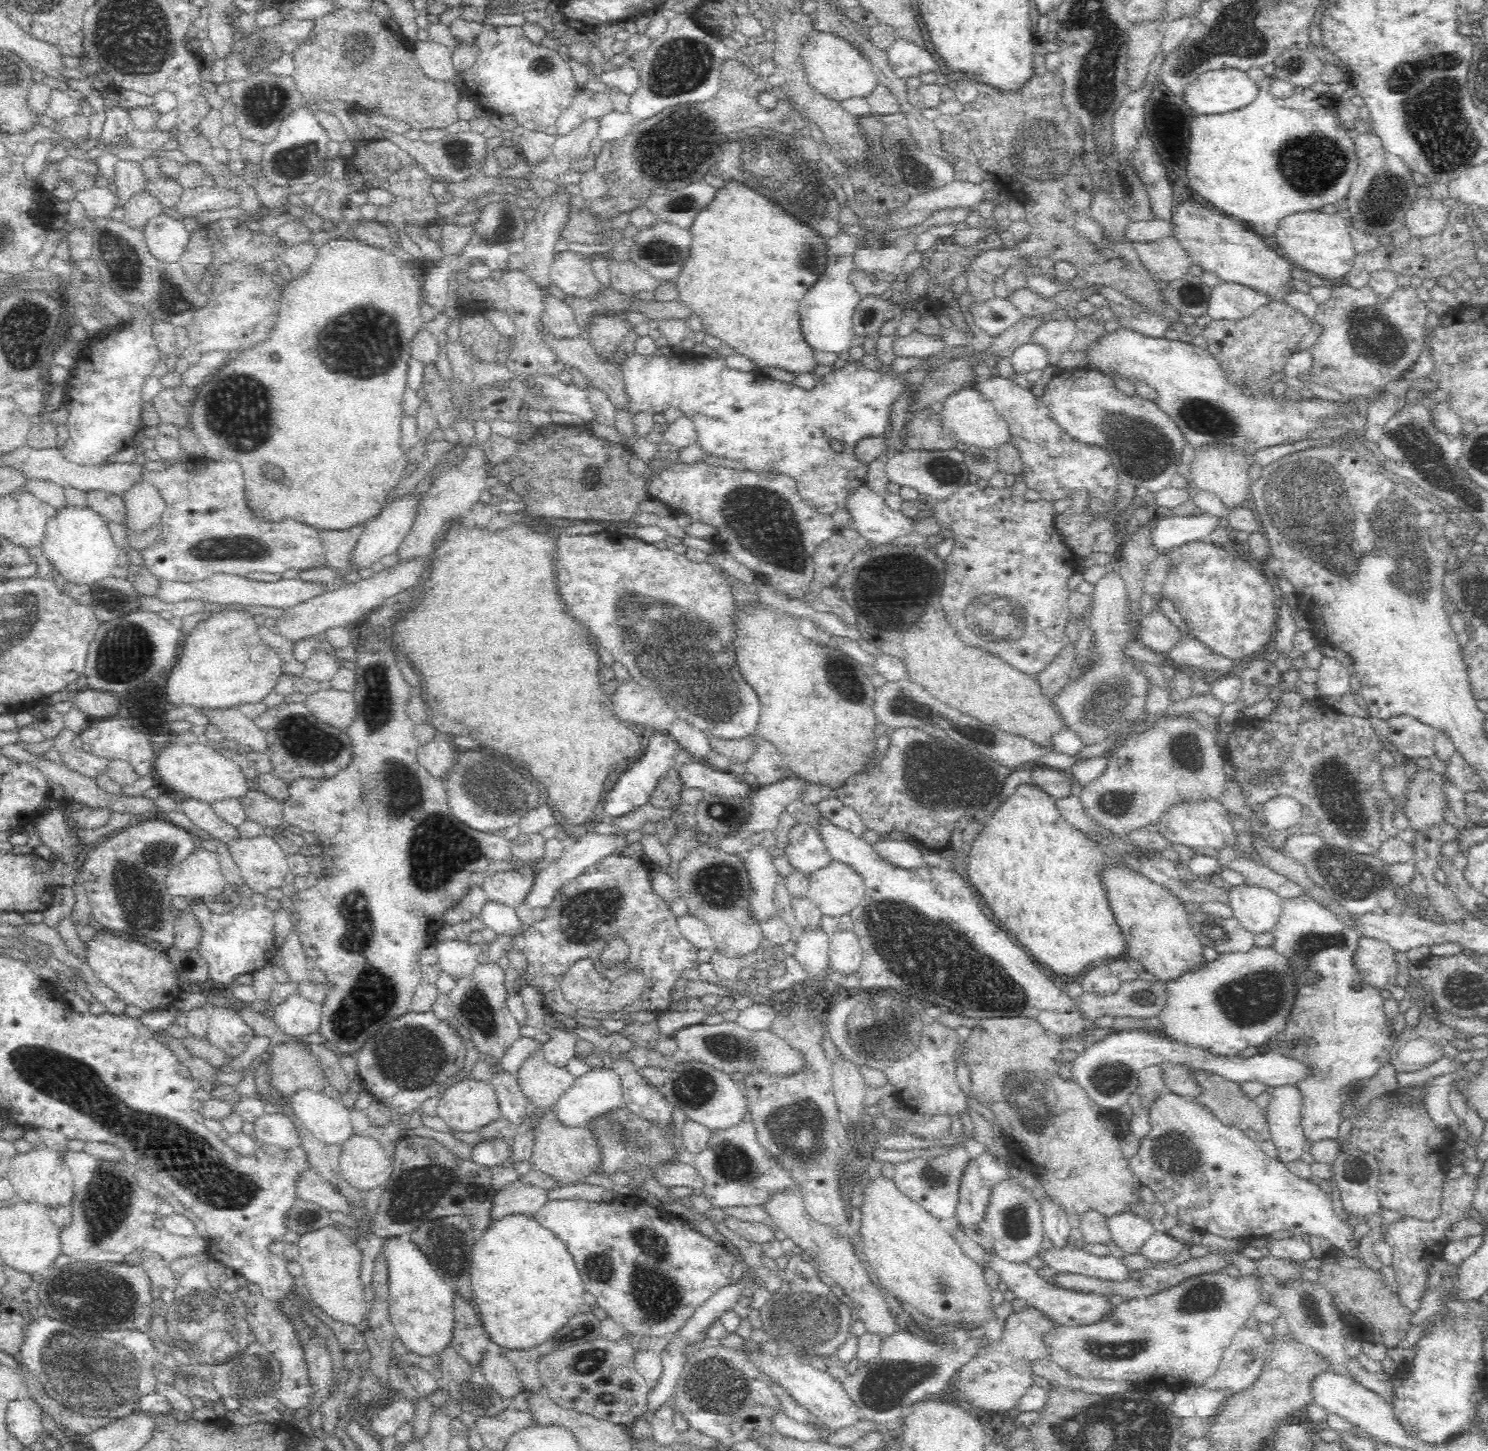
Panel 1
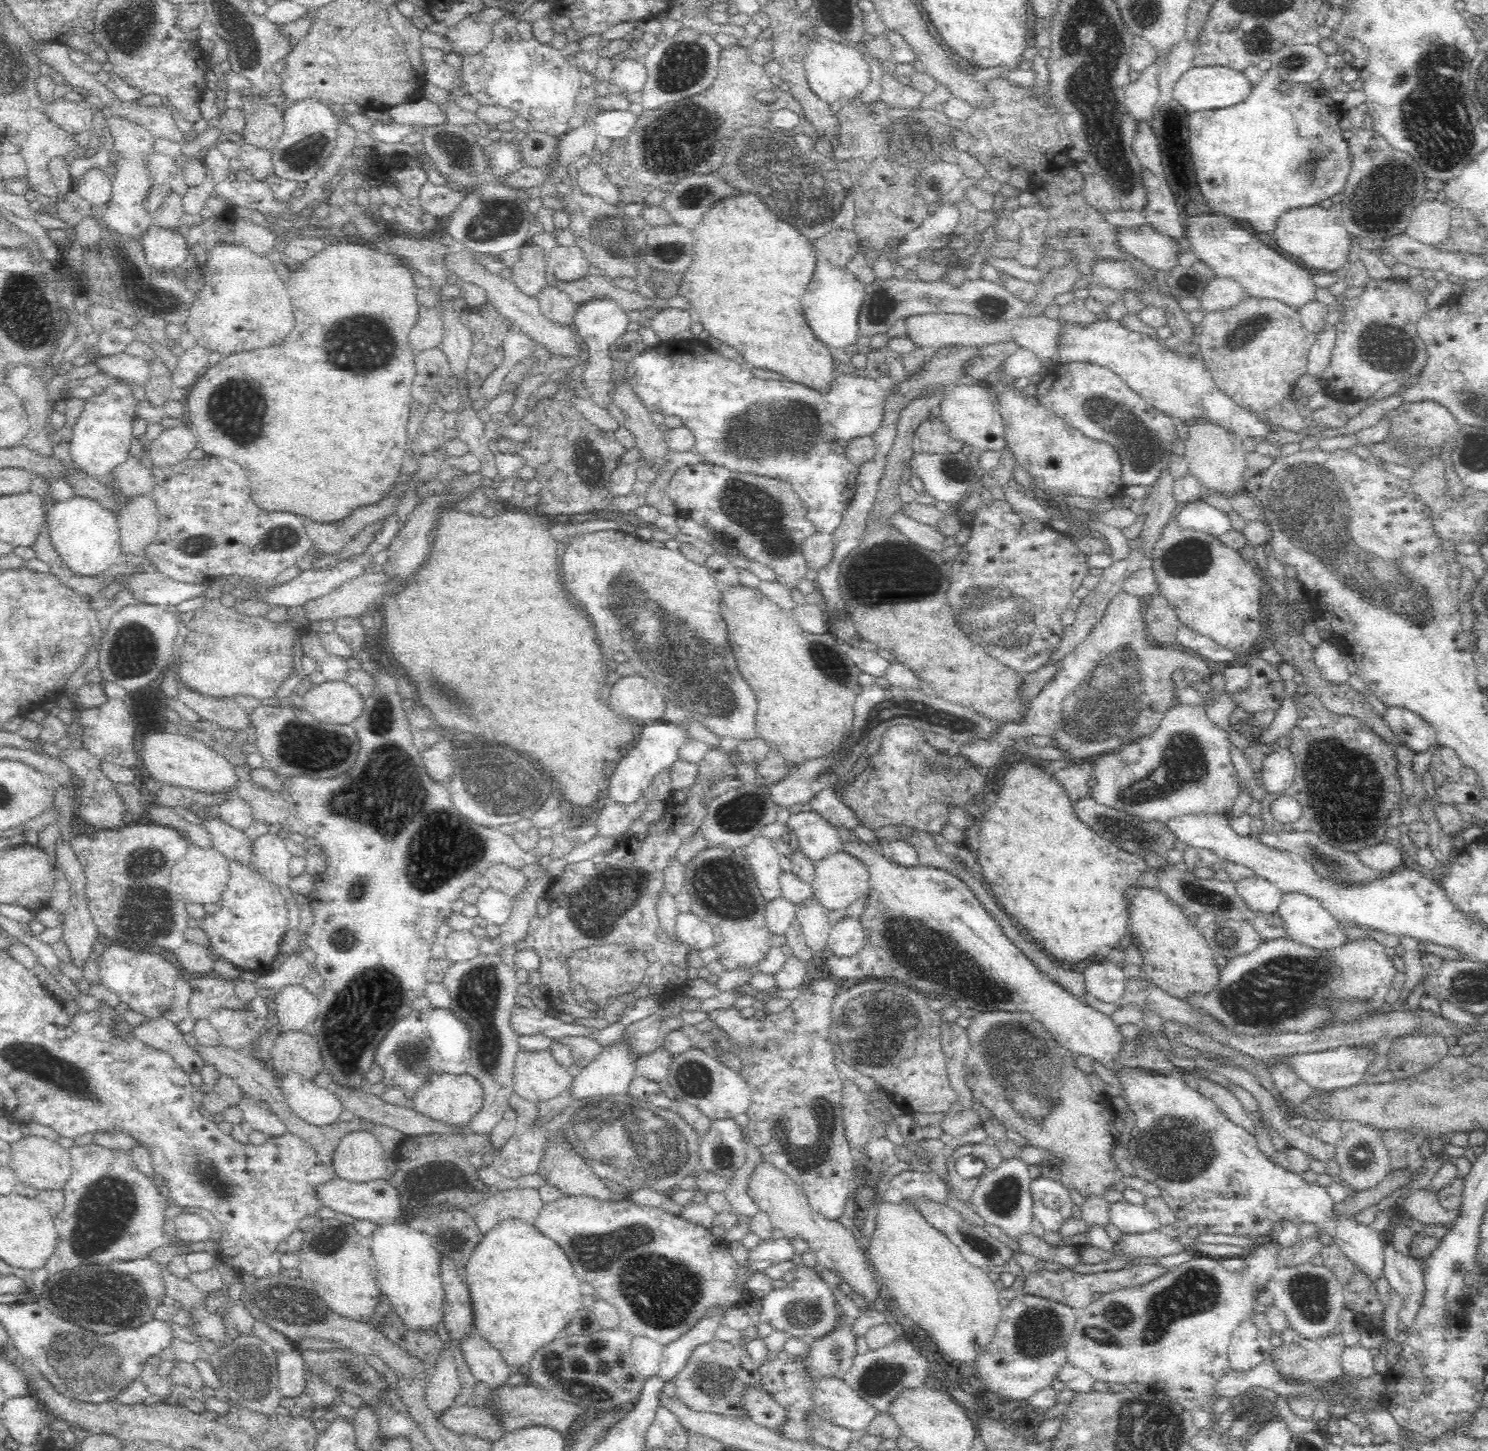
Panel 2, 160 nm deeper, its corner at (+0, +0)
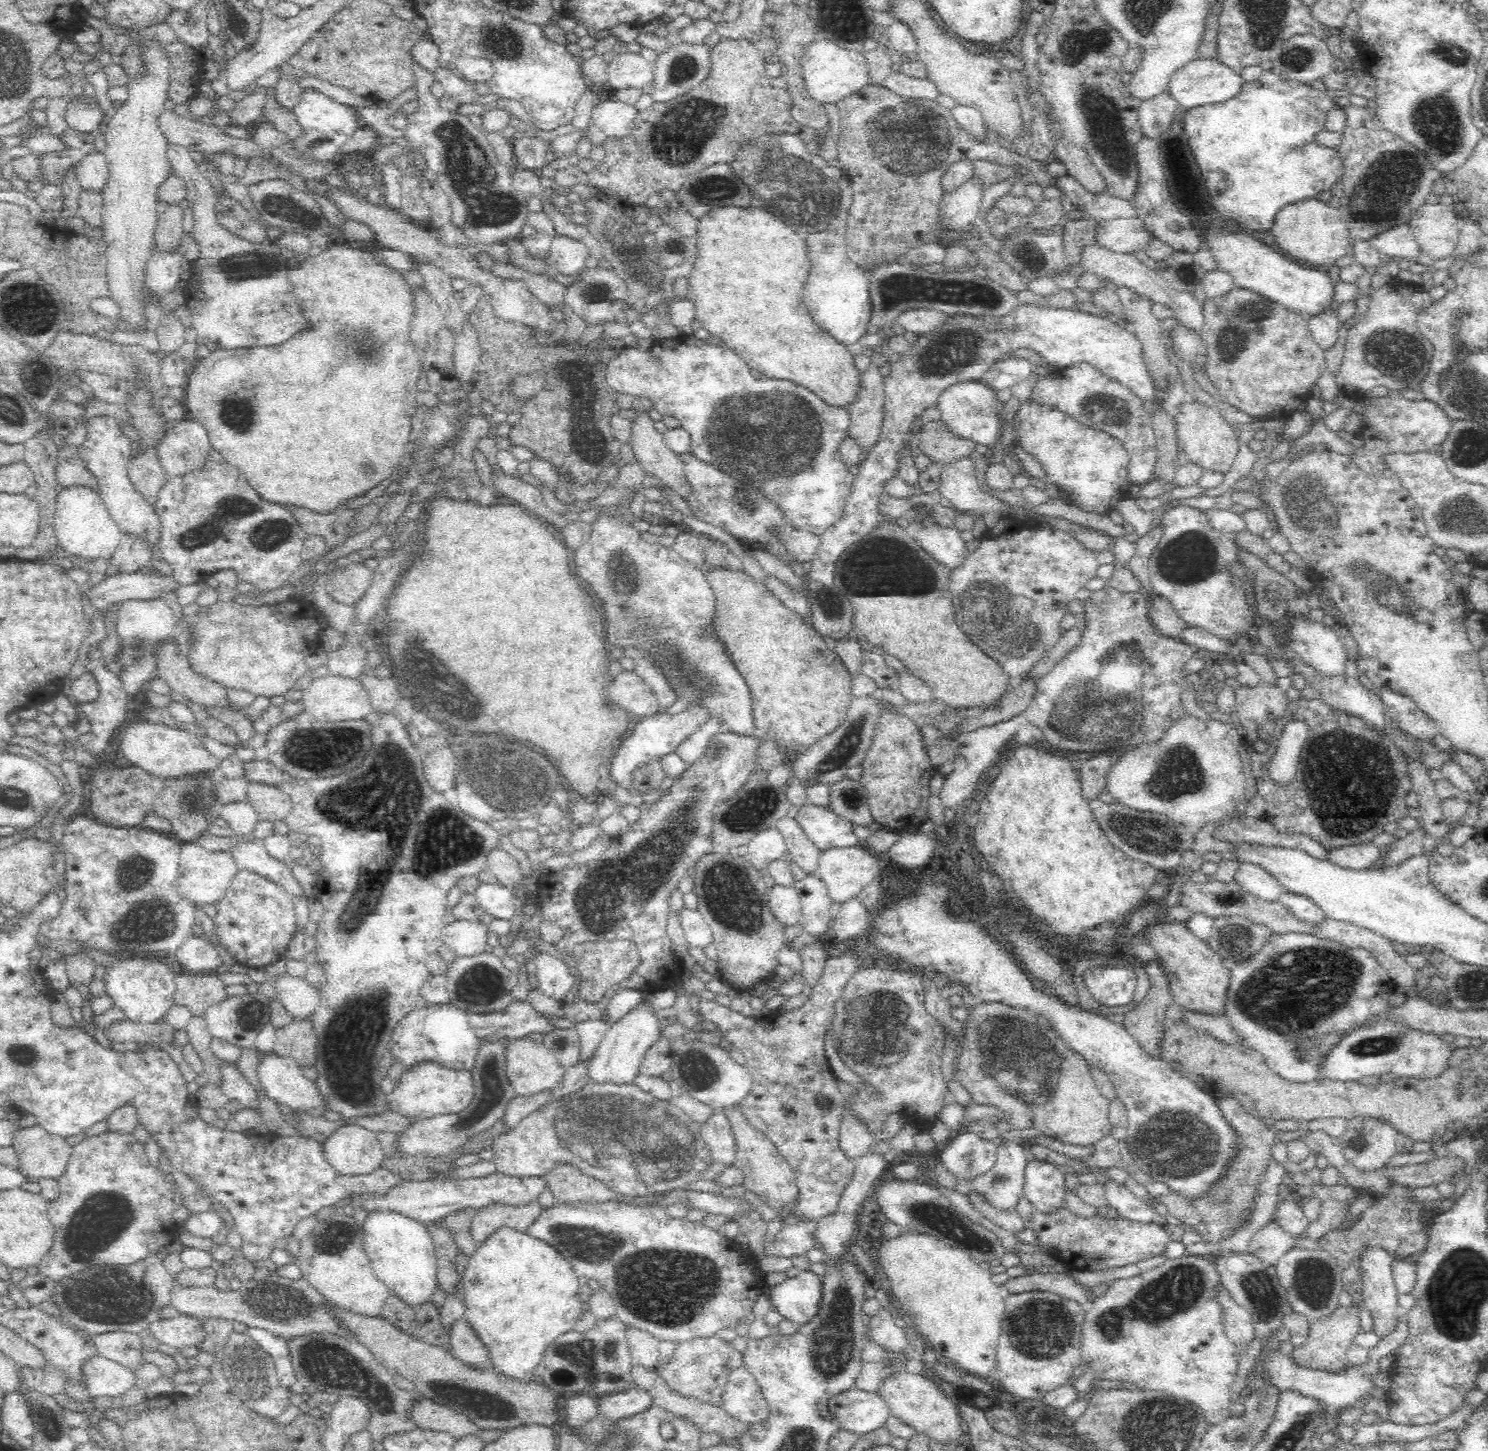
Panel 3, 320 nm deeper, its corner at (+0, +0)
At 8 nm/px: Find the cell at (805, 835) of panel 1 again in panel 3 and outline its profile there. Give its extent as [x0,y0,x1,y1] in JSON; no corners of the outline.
[794,803,860,852]

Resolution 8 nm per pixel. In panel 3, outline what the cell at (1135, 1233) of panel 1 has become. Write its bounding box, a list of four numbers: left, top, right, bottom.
[1104,1180,1166,1227]

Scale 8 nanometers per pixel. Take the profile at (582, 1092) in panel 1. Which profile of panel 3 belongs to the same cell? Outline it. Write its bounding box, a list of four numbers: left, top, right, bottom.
[586,1007,659,1087]

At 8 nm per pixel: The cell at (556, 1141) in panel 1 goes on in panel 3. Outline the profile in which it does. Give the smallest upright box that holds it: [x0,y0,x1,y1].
[542,1162,628,1202]

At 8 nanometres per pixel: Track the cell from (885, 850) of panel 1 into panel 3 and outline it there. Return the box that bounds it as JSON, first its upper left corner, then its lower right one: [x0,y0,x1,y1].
[886,832,934,871]

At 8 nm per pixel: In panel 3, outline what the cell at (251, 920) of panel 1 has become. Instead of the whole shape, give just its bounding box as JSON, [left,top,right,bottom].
[214,869,297,969]

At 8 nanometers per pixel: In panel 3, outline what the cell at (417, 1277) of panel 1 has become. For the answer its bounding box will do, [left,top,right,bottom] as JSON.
[363,1212,438,1309]

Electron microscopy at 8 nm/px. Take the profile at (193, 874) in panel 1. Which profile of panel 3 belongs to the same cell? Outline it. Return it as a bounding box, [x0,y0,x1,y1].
[175,841,237,907]

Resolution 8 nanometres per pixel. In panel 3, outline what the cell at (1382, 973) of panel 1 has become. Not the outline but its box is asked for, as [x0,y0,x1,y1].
[1220,931,1392,1085]

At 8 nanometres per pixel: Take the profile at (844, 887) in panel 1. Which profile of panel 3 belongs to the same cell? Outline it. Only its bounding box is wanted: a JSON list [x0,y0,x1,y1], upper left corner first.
[817,845,883,904]

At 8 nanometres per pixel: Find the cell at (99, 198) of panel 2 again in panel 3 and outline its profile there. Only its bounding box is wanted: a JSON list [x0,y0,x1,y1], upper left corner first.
[76,150,109,194]

